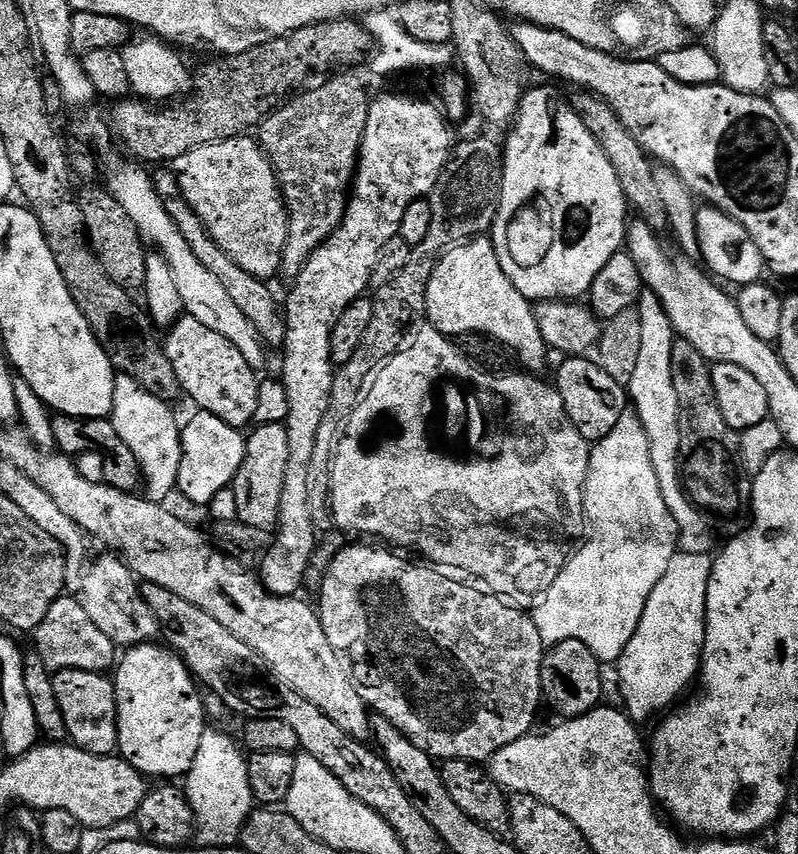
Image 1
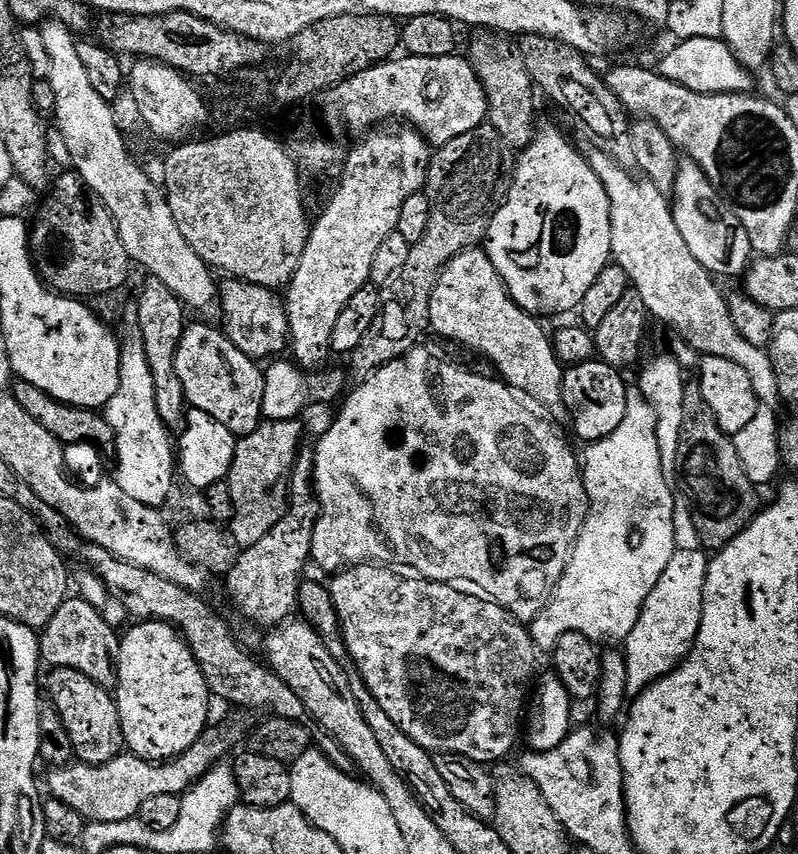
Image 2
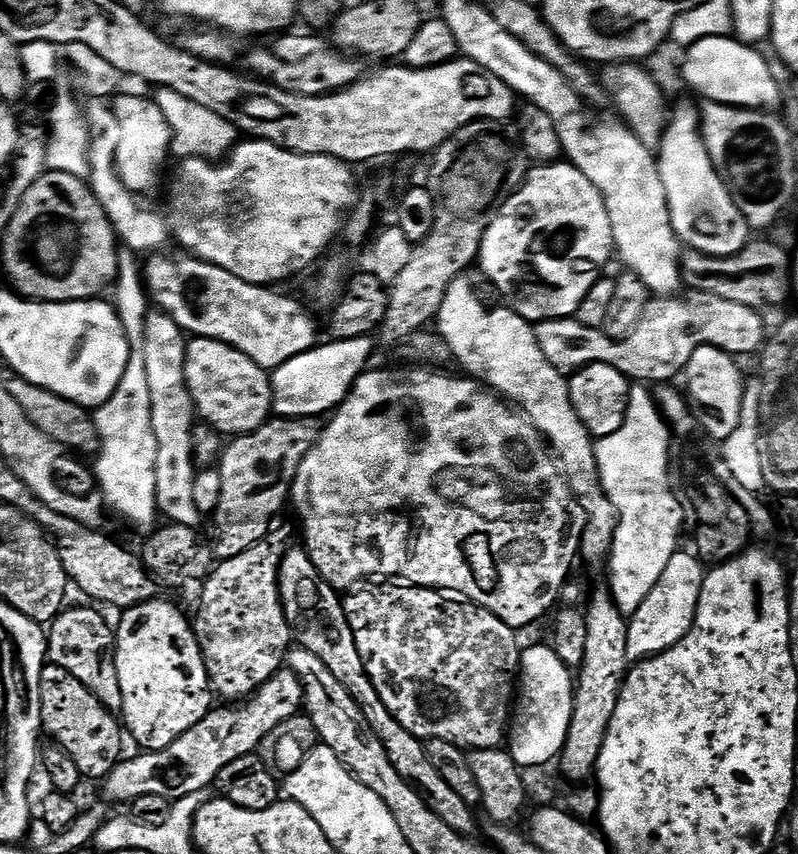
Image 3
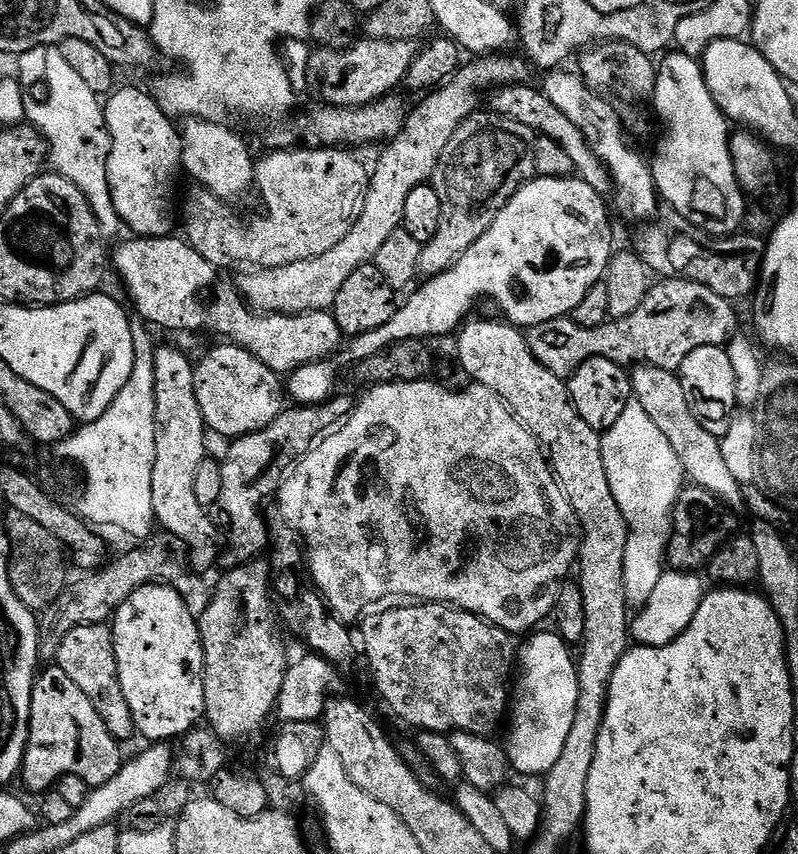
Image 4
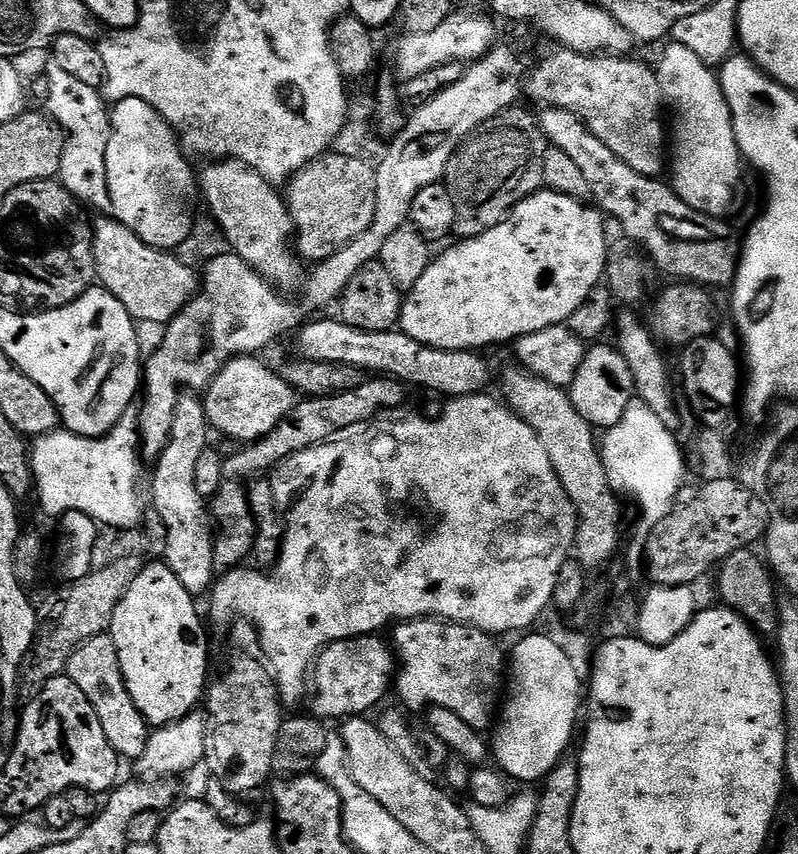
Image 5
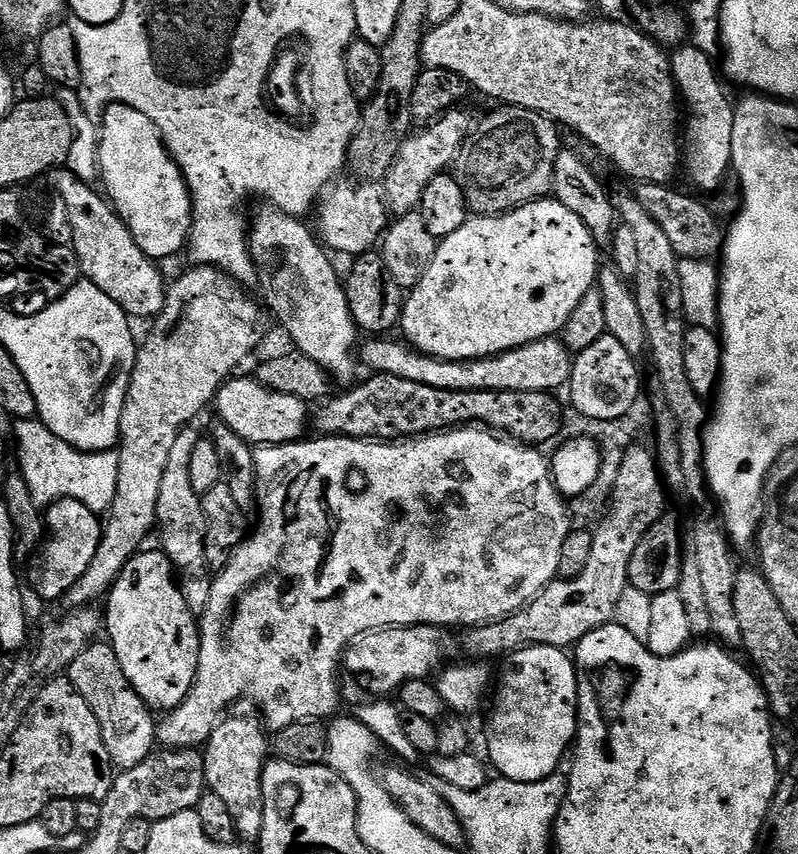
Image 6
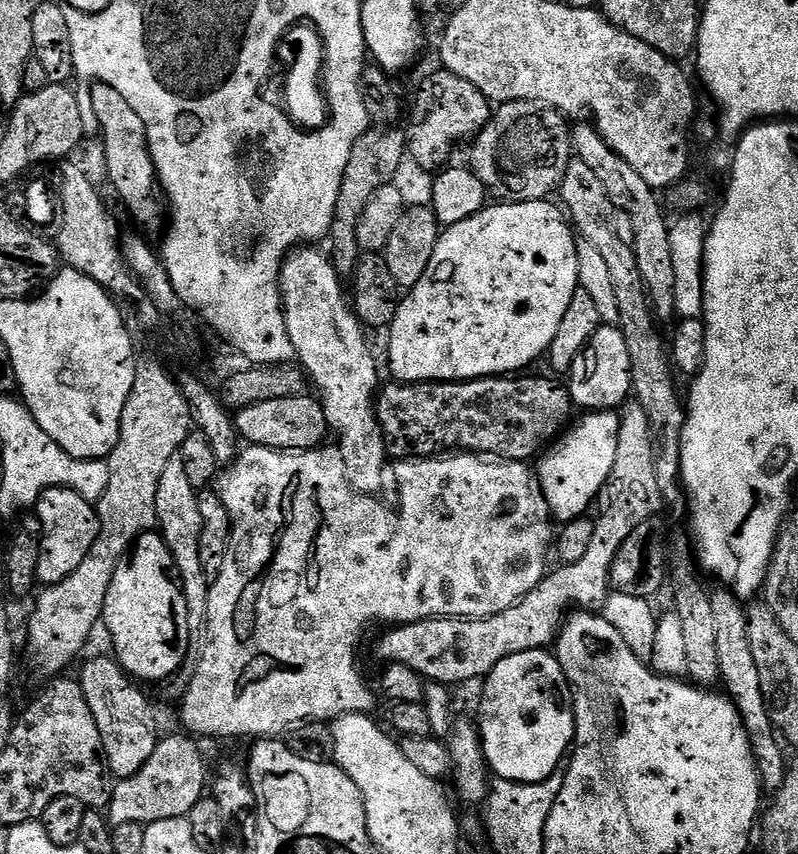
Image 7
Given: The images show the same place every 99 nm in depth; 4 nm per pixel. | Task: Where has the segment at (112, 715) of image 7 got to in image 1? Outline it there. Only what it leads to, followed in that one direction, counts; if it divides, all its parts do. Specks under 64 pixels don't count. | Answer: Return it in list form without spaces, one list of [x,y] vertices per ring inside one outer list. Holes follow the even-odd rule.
[[[67,594],[59,596],[52,603],[50,614],[46,614],[46,618],[42,618],[42,622],[35,630],[34,639],[36,639],[34,648],[42,656],[42,661],[53,674],[62,670],[107,673],[118,660],[118,645],[110,638],[106,638],[106,634],[102,634],[102,630],[98,630],[98,626],[90,619],[90,614],[86,614],[86,610],[82,610],[82,606],[78,606],[78,602],[73,596]]]

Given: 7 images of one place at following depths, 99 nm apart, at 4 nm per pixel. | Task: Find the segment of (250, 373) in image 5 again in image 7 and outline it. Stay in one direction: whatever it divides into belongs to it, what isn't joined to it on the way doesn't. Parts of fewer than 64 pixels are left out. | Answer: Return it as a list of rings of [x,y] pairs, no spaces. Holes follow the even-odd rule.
[[[311,395],[274,398],[274,402],[258,402],[246,410],[235,413],[236,431],[241,441],[257,448],[279,448],[282,452],[306,452],[318,448],[329,439],[328,419],[319,399]]]

